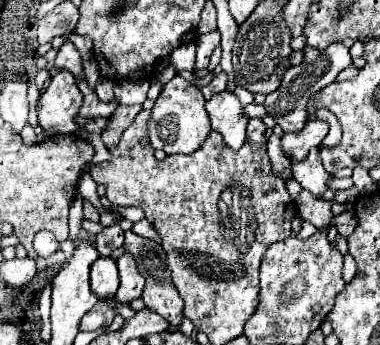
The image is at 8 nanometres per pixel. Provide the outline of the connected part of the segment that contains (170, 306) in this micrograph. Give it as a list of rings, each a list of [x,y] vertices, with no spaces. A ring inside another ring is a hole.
[[[126,230],[124,234],[124,250],[134,256],[136,266],[140,268],[140,274],[146,280],[144,286],[144,302],[148,308],[164,316],[172,326],[178,326],[182,320],[182,308],[184,302],[178,296],[178,290],[172,284],[170,272],[166,280],[166,264],[162,260],[162,246],[158,246],[150,238],[142,238],[134,234],[132,230]],[[134,242],[134,244],[128,244]]]

